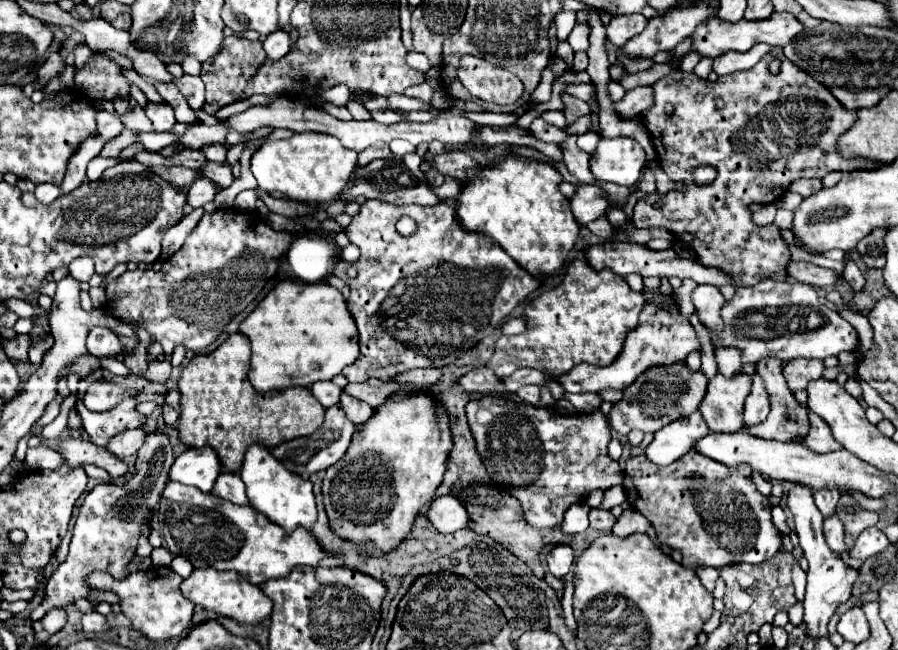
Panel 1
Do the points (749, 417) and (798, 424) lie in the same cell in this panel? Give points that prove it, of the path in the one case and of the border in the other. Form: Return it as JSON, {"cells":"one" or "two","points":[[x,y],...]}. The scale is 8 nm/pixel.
{"cells":"two","points":[[745,425],[761,424],[770,413],[769,396],[765,391],[764,383],[761,381],[760,375],[754,374]]}

